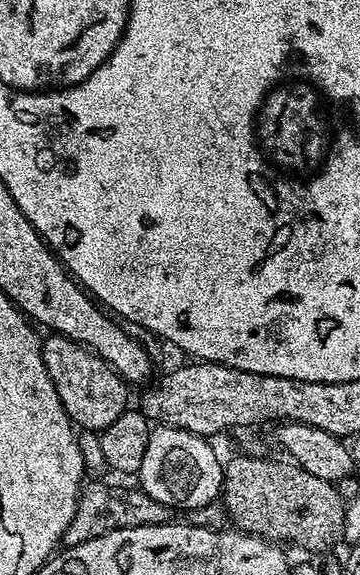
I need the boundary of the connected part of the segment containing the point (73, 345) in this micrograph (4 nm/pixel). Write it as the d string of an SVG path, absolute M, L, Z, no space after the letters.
M57 333L47 337L51 338L44 337L41 342L45 368L72 423L83 432L102 432L109 428L109 424L128 409L128 383L100 354L95 354L81 343Z

